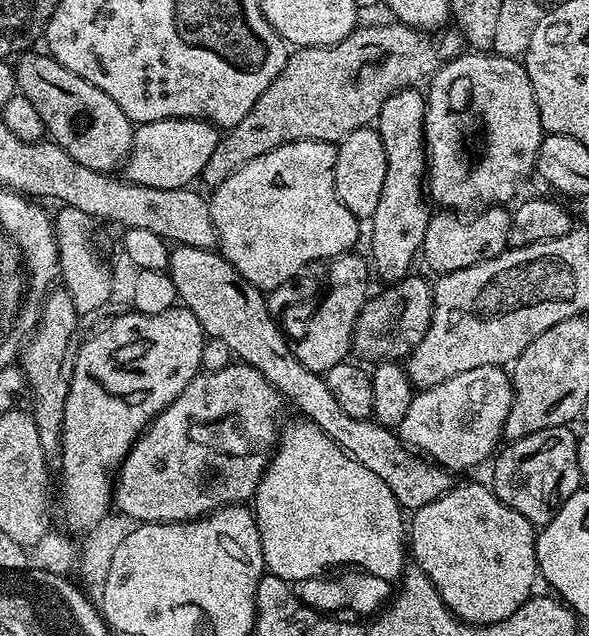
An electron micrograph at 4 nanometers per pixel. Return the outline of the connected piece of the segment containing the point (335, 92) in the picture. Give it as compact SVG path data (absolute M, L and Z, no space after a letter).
M388 22L374 27L358 25L343 41L330 47L294 50L279 77L251 105L251 113L222 134L215 153L211 153L211 161L200 173L206 188L219 186L231 173L247 165L247 161L255 161L255 157L276 147L300 139L340 143L355 129L370 126L387 97L421 85L417 83L424 84L442 65L462 54L463 36L456 29L442 30L433 43L432 34L406 27L404 23Z

